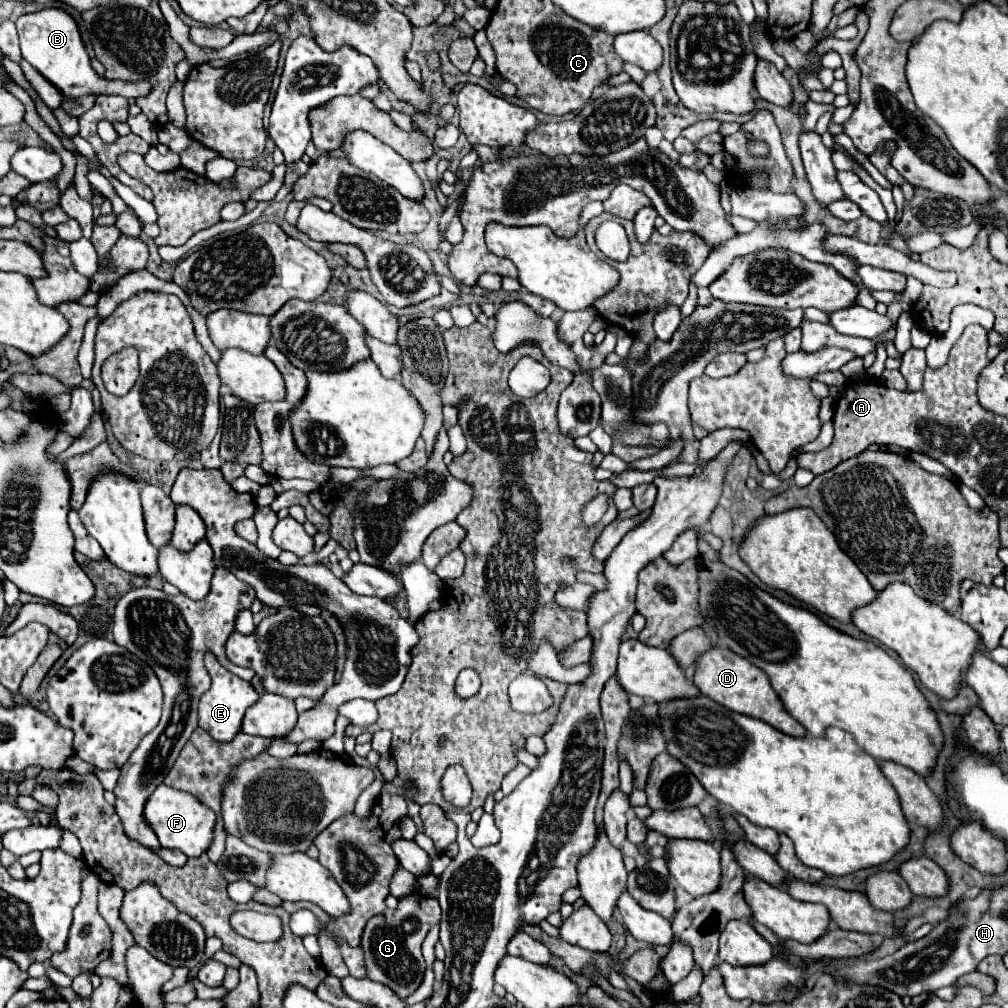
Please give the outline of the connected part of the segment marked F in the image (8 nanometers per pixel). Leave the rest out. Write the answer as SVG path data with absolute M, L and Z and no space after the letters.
M164 783L158 785L156 791L148 797L144 805L144 819L148 827L158 835L162 847L178 849L188 857L196 857L208 849L212 841L212 829L216 823L216 815L212 809L202 805L196 797L184 791L176 791Z

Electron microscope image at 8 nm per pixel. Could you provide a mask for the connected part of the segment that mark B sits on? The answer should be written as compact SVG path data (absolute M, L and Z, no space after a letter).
M48 7L34 13L26 13L16 21L16 29L20 35L22 57L42 73L50 83L54 83L66 97L82 97L82 95L122 95L122 97L140 97L148 93L148 83L128 83L128 81L108 81L100 77L90 67L90 57L86 45L80 37L80 29L70 13L60 7Z

